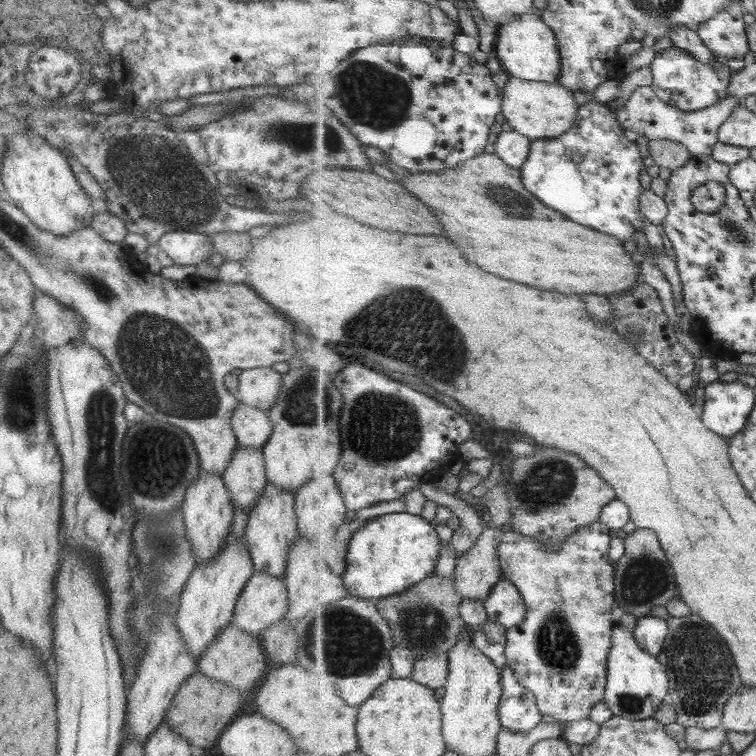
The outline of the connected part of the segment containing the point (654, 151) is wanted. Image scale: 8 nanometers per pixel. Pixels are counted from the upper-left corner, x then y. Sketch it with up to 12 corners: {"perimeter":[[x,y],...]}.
{"perimeter":[[649,140],[659,167],[677,170],[693,156],[684,144]]}

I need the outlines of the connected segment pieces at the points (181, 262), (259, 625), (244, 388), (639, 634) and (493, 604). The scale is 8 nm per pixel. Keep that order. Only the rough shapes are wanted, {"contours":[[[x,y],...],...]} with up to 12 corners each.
{"contours":[[[166,232],[159,251],[179,266],[195,266],[213,252],[203,232]],[[254,572],[230,624],[247,634],[281,621],[282,578]],[[271,367],[241,369],[239,401],[267,412],[281,374]],[[651,614],[634,632],[651,656],[662,654],[669,622]],[[503,578],[484,604],[490,622],[526,619],[522,593]]]}

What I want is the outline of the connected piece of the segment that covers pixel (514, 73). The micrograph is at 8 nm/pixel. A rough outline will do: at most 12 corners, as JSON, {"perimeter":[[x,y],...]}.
{"perimeter":[[532,12],[498,26],[494,56],[509,77],[562,75],[554,29]]}

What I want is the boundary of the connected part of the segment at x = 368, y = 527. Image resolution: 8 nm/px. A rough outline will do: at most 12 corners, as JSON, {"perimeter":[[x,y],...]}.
{"perimeter":[[407,511],[360,525],[343,574],[378,601],[436,573],[444,545]]}

